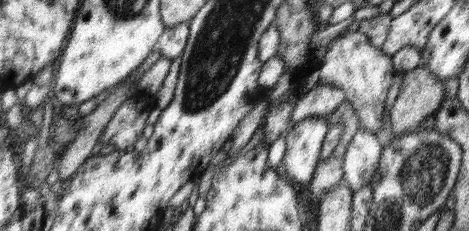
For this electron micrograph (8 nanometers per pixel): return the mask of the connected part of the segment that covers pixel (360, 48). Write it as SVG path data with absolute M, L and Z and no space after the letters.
M355 28L349 29L344 36L331 42L318 67L320 83L340 87L345 92L345 100L359 116L361 128L372 131L383 143L390 142L393 135L390 125L383 124L383 115L388 100L387 94L397 69L392 57L370 45L368 36Z

